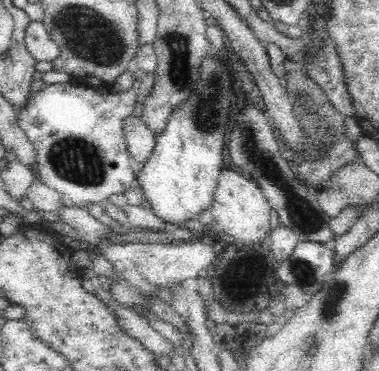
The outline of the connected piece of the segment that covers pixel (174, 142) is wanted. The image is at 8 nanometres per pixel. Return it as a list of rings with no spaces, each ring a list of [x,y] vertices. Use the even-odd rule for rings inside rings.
[[[210,57],[201,63],[199,77],[193,86],[193,93],[180,106],[174,107],[165,126],[164,133],[156,136],[156,143],[152,155],[145,161],[145,166],[137,173],[137,181],[146,201],[152,211],[162,222],[177,227],[184,227],[188,221],[197,217],[206,210],[211,210],[217,181],[220,177],[222,165],[222,147],[226,147],[224,131],[228,122],[232,97],[232,77],[226,69],[226,63]]]

